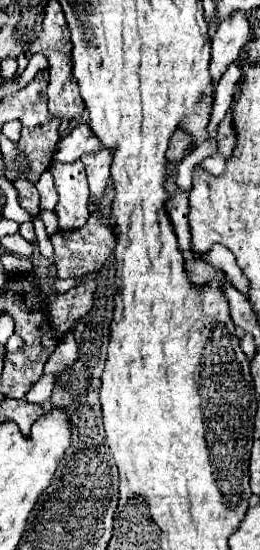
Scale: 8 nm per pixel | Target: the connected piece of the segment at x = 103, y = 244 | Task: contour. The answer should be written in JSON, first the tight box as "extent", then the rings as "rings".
{"extent":[51,216,115,278],"rings":[[[91,216],[87,224],[79,230],[71,232],[55,232],[51,236],[53,248],[55,248],[55,266],[59,278],[71,278],[71,276],[85,276],[89,272],[97,272],[105,266],[105,262],[111,258],[115,248],[115,234],[109,226],[105,226],[97,216]]]}

